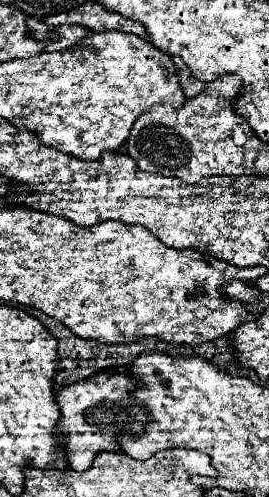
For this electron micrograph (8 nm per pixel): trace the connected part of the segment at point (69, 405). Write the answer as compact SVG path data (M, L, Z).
M98 373L90 379L66 385L56 393L56 403L60 407L60 421L56 425L56 439L64 445L66 459L74 471L86 471L92 467L96 453L100 451L120 451L114 435L118 433L140 433L148 421L144 407L130 399L130 389L134 379L120 373Z

